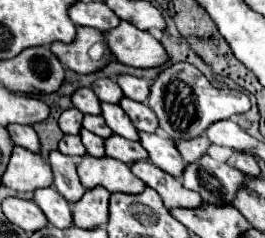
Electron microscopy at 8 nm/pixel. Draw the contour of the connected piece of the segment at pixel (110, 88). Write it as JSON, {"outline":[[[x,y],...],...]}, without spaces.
{"outline":[[[98,78],[94,80],[94,84],[90,86],[94,90],[94,94],[102,100],[102,102],[112,102],[112,104],[118,104],[118,100],[124,96],[120,86],[110,80],[110,78]]]}

